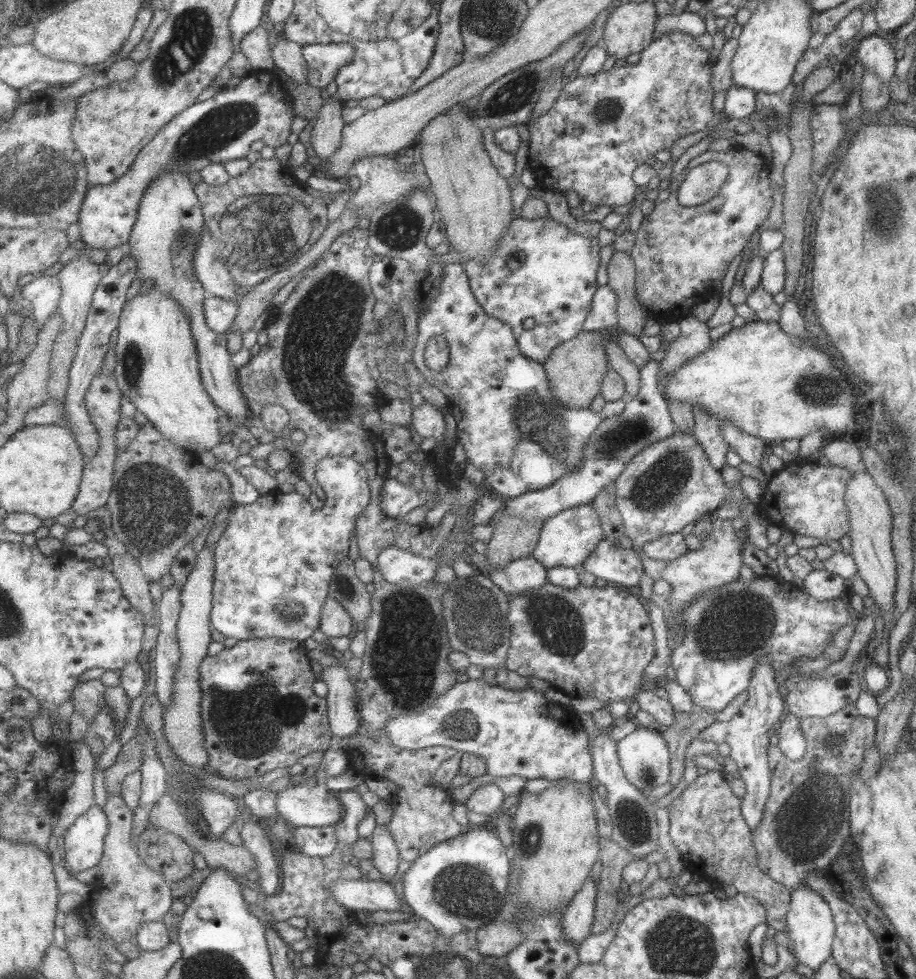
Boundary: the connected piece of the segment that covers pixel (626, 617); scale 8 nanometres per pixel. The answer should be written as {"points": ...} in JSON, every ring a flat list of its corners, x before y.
{"points":[[548,581,542,588,522,595,512,595,508,620,513,626,513,647,507,666,524,676,534,676,558,686,570,696,624,701,641,690,644,669,655,657,655,635,648,611,628,588,582,586,572,589]]}

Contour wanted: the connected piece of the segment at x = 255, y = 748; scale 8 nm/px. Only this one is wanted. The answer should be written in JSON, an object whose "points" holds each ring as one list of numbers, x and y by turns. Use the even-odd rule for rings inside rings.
{"points":[[258,638,240,641,236,646,225,648,217,655,207,656,200,673,204,689,204,729,211,756,210,769,218,768,228,779,261,777,278,768,290,770,304,756,326,751,332,746,334,733,329,700,328,697,318,696,314,690,318,674,312,668,312,659,308,653,304,641]]}

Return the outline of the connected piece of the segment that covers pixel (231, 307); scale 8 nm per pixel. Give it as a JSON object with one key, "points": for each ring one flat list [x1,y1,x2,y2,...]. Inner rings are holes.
{"points":[[208,296,206,310,208,324,220,334,228,334,241,312,241,301]]}

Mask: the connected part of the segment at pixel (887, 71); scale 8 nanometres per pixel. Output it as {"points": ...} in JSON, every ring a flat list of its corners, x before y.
{"points":[[873,34,860,42,857,51,857,59,866,69,873,69,880,82,894,85,898,60,892,44]]}

